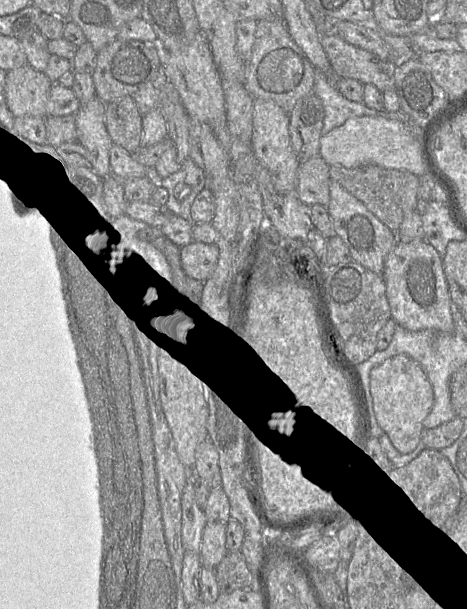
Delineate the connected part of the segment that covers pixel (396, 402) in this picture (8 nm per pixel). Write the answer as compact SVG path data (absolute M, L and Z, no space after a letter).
M398 354L370 372L373 410L380 428L404 454L416 449L422 439L423 422L434 405L434 391L421 365L405 354Z

